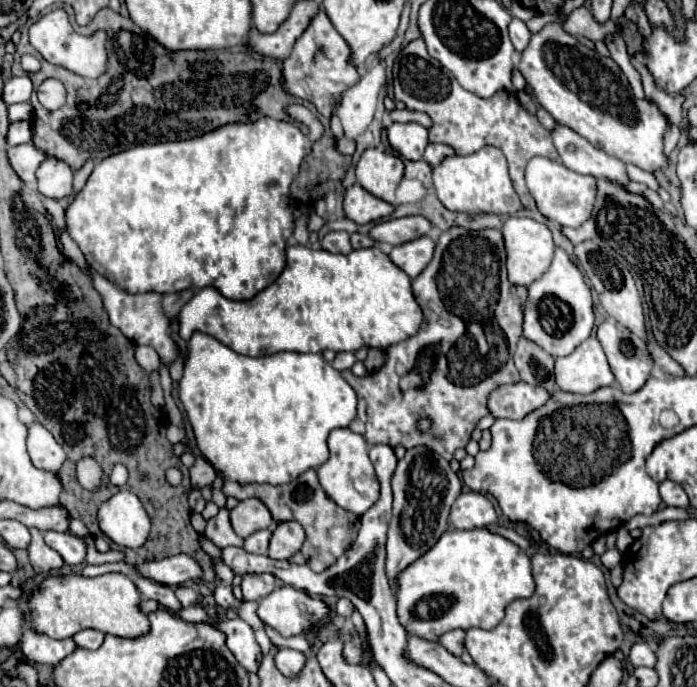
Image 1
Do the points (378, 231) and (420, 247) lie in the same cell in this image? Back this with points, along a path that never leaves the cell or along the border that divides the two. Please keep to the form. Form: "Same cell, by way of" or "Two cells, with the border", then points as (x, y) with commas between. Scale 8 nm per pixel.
Two cells, with the border (389, 248), (400, 246), (401, 244), (405, 244), (405, 242), (415, 240), (415, 238), (420, 238), (421, 236), (431, 234)

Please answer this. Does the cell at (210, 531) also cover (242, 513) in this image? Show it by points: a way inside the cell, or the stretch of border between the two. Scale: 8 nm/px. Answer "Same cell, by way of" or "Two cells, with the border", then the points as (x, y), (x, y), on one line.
Two cells, with the border (230, 511), (230, 521), (233, 530), (235, 530), (237, 536), (240, 536), (244, 539)

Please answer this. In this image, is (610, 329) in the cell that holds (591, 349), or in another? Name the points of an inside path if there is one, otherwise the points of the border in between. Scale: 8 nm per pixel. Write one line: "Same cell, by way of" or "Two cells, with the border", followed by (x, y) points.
Two cells, with the border (594, 333), (596, 337), (599, 339), (599, 342), (601, 343), (603, 350), (605, 351), (609, 366), (611, 367), (612, 373), (615, 375), (617, 384)

